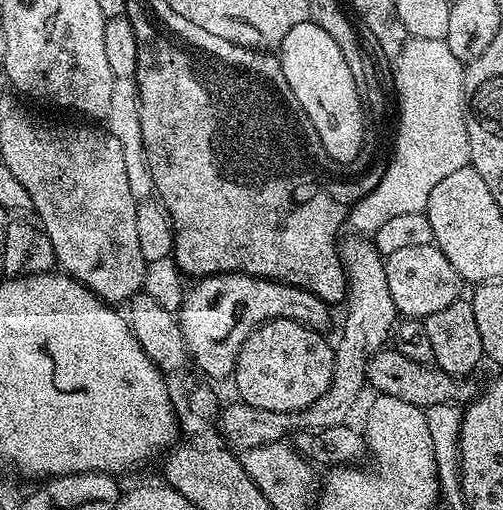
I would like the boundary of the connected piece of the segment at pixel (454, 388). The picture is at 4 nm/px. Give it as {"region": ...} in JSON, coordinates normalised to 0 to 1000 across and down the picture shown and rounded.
{"region":[[[763,684],[750,690],[742,702],[730,712],[730,747],[732,753],[755,775],[771,775],[773,778],[797,778],[797,786],[813,786],[813,794],[829,794],[843,802],[861,794],[885,794],[887,790],[903,790],[907,794],[926,794],[946,780],[948,759],[944,767],[942,741],[907,739],[885,731],[877,722],[847,712],[831,712],[829,708],[813,708],[813,700],[805,700],[791,684]]]}

